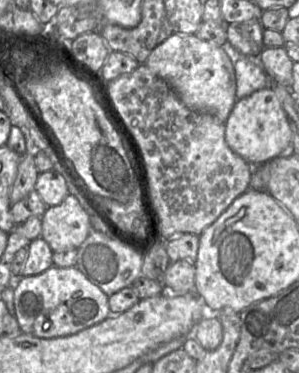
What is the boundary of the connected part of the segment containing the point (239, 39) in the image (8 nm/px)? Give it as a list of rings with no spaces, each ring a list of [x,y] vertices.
[[[259,19],[225,25],[227,42],[238,55],[258,57],[265,48]]]

